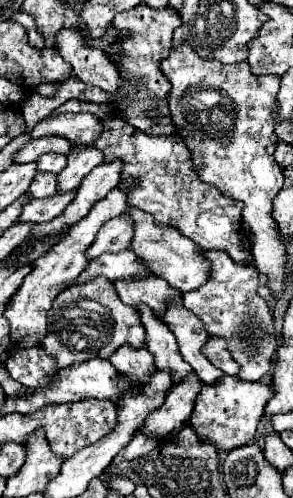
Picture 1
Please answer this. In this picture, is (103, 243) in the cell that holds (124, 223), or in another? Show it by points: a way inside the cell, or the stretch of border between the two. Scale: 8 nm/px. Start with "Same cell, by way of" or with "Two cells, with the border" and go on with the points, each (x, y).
Same cell, by way of (111, 232)

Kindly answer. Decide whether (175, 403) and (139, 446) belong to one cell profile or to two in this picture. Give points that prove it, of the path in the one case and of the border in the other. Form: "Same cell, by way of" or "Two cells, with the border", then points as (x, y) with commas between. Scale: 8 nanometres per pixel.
Two cells, with the border (139, 432), (145, 433), (150, 437), (168, 439)

